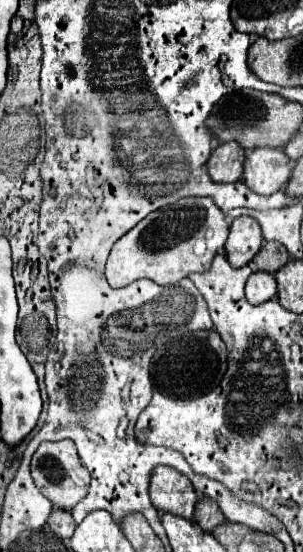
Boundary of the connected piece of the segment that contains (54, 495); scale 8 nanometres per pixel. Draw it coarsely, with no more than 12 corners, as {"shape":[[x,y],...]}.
{"shape":[[68,439],[42,443],[32,479],[70,511],[86,497],[90,473]]}

